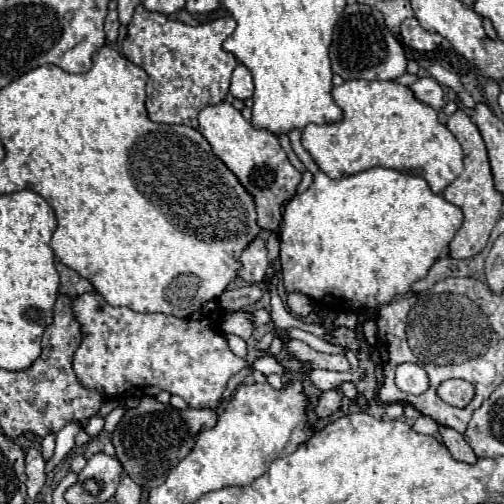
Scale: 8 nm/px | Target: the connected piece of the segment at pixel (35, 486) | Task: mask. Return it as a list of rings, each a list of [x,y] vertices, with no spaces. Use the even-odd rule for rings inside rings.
[[[35,447],[27,449],[25,467],[27,467],[27,477],[29,477],[29,481],[27,481],[29,503],[33,503],[37,499],[41,485],[45,483],[45,465],[43,465],[43,455],[39,449],[35,449]]]

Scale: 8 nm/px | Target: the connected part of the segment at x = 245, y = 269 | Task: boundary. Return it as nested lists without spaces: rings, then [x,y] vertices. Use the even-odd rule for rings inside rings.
[[[255,237],[245,247],[245,251],[239,257],[239,263],[241,263],[239,277],[247,283],[259,283],[263,279],[269,279],[273,273],[273,269],[267,263],[267,249],[261,237]]]

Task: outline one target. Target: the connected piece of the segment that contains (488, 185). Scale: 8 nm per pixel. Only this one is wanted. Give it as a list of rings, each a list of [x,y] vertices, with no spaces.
[[[457,109],[447,121],[447,129],[461,143],[463,153],[465,153],[465,171],[443,191],[445,201],[457,205],[463,211],[463,225],[457,231],[457,235],[453,237],[453,241],[449,243],[449,257],[453,257],[453,259],[471,259],[471,257],[475,257],[477,253],[481,253],[485,249],[489,233],[501,217],[503,197],[493,187],[493,177],[491,177],[491,167],[489,167],[485,143],[483,143],[483,137],[481,137],[479,129],[469,119],[469,115],[463,109]]]

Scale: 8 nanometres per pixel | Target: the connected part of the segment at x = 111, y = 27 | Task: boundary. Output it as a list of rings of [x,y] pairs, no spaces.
[[[109,11],[105,19],[105,31],[107,31],[107,43],[113,43],[119,33],[119,21],[117,21],[117,11]]]

